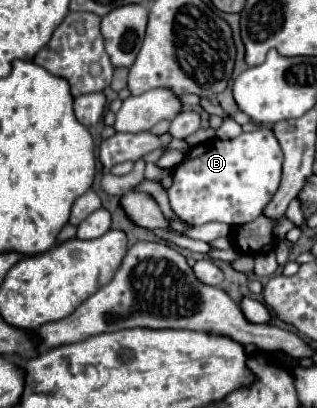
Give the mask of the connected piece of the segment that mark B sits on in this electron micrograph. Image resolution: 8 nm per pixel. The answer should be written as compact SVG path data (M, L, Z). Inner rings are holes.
M261 126L255 132L243 132L233 140L211 138L197 144L173 170L173 186L167 190L171 208L193 226L207 222L225 222L243 226L253 222L267 202L271 202L281 182L283 152L271 128Z

